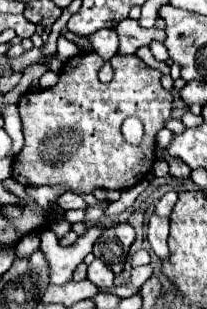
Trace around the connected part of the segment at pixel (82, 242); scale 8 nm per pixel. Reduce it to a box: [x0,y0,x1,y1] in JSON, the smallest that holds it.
[40,225,101,285]

